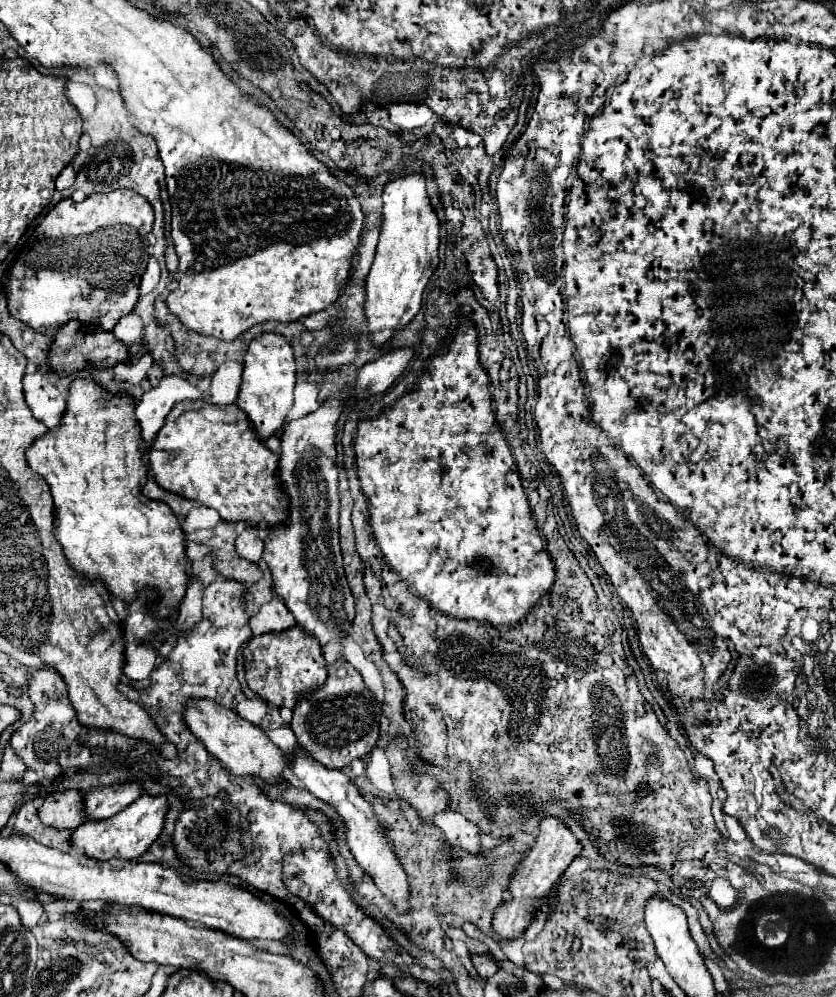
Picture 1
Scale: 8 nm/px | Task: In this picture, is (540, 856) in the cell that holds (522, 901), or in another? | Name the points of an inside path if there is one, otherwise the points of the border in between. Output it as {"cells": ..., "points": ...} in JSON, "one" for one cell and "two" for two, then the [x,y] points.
{"cells":"one","points":[[532,877]]}

